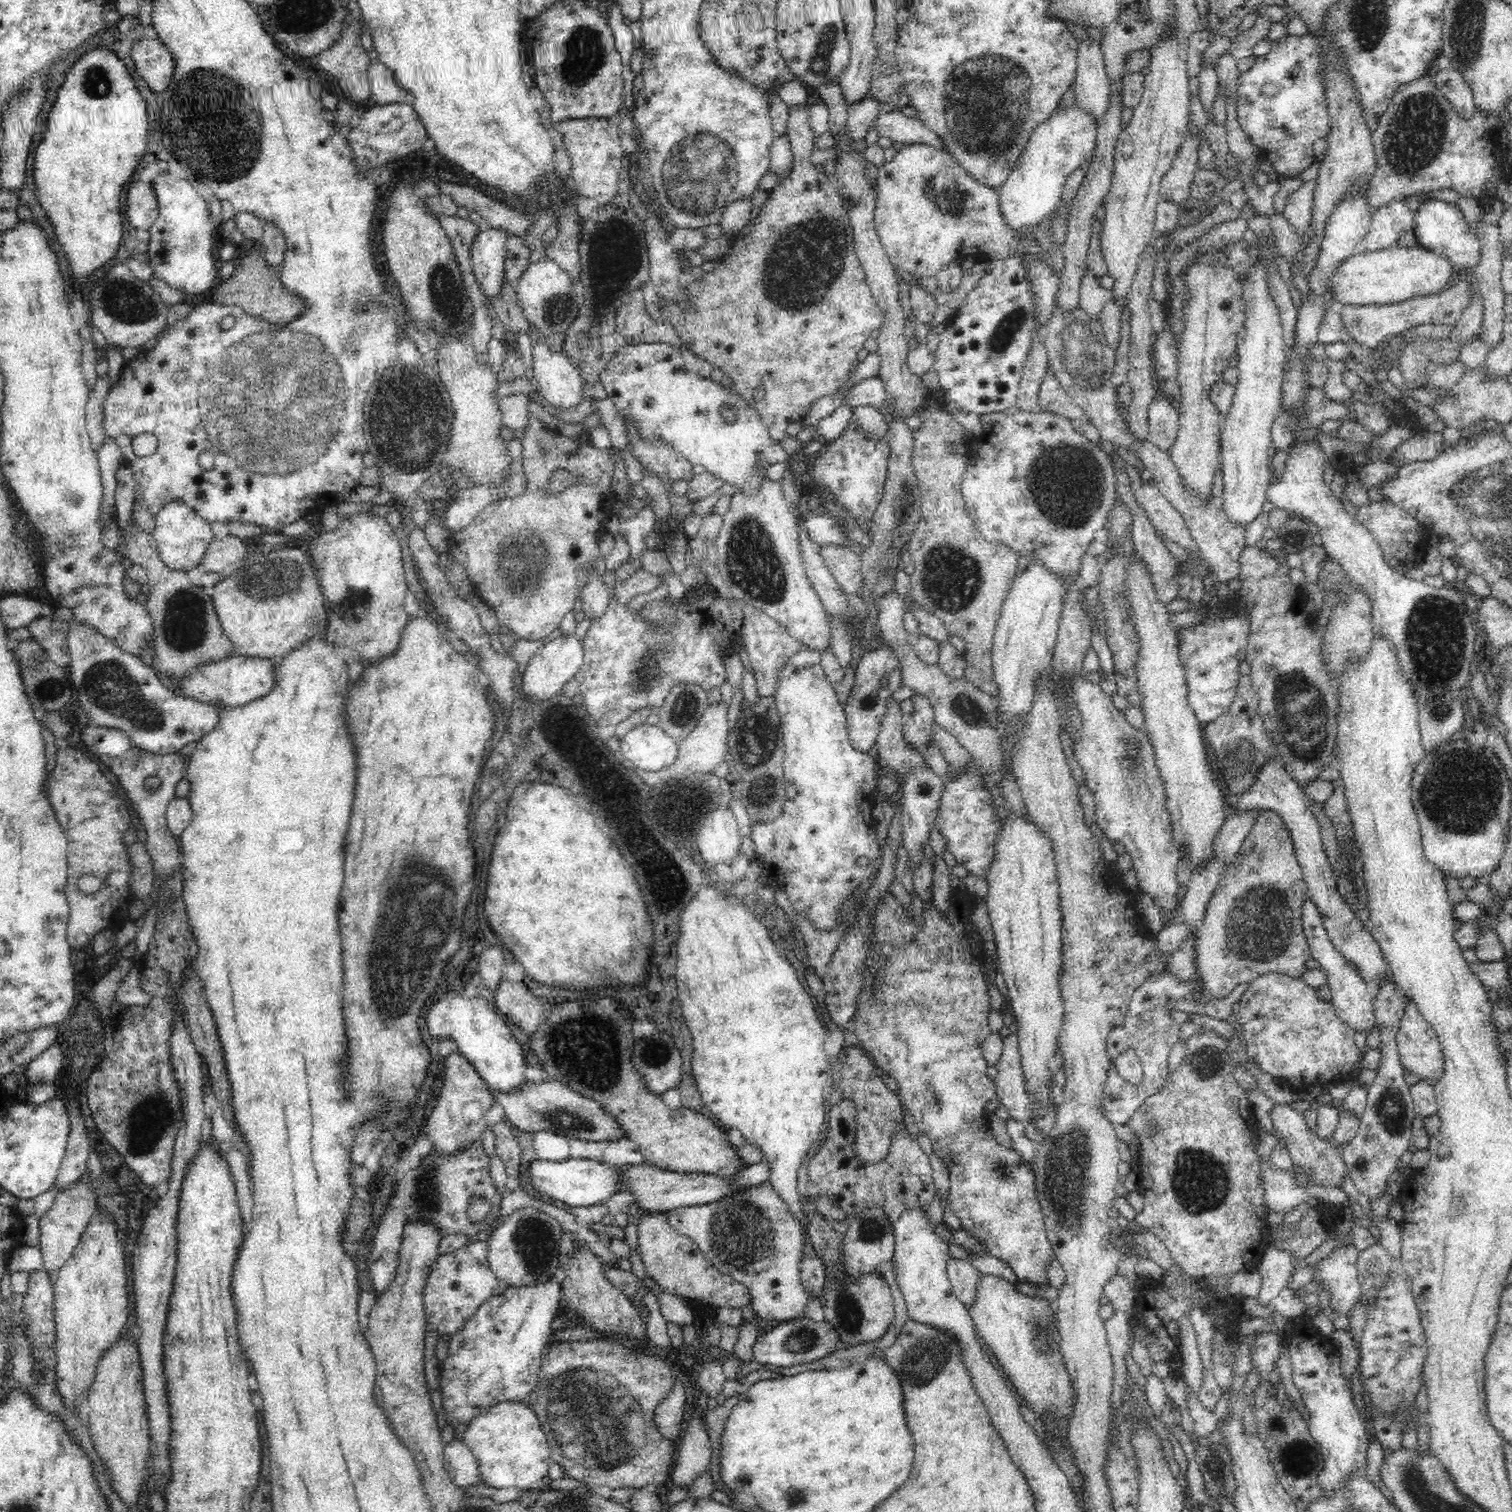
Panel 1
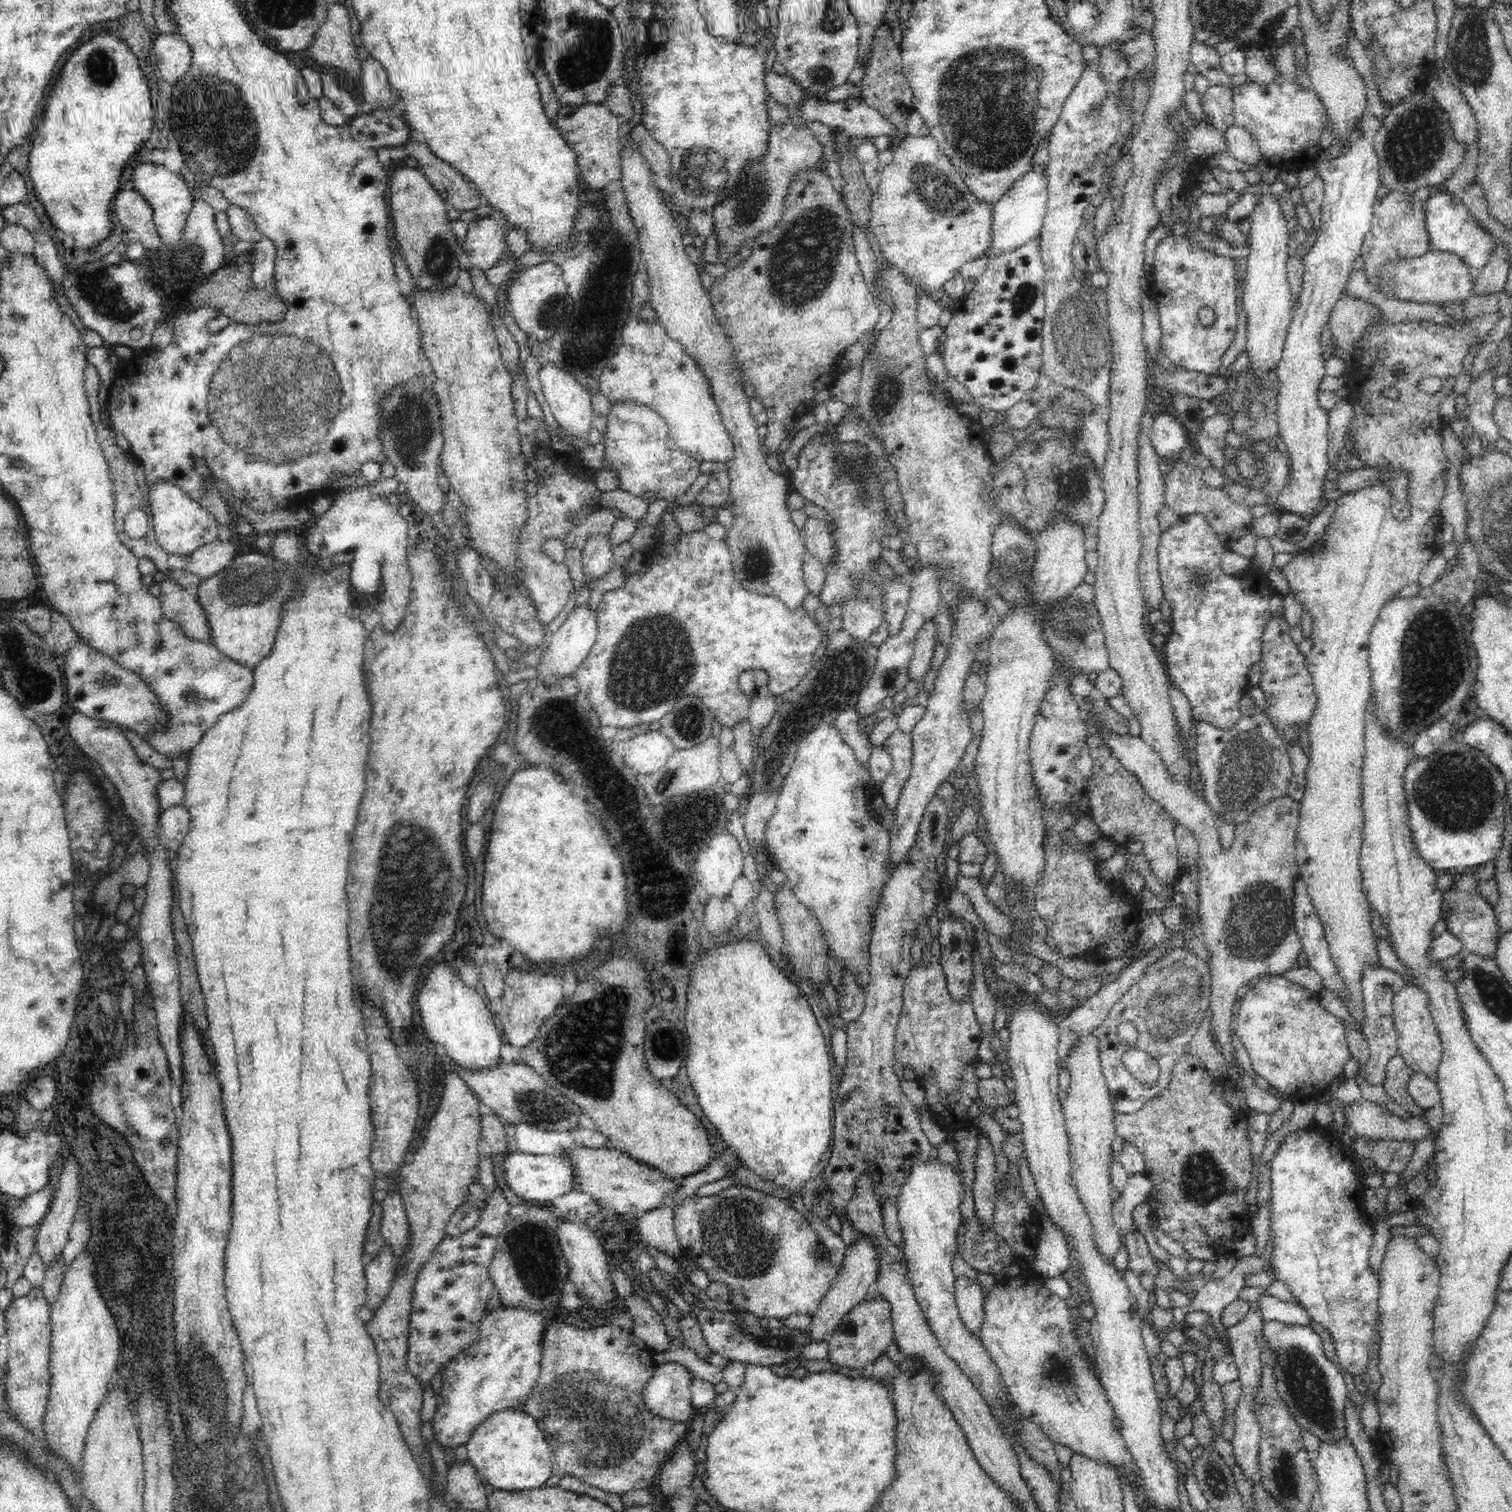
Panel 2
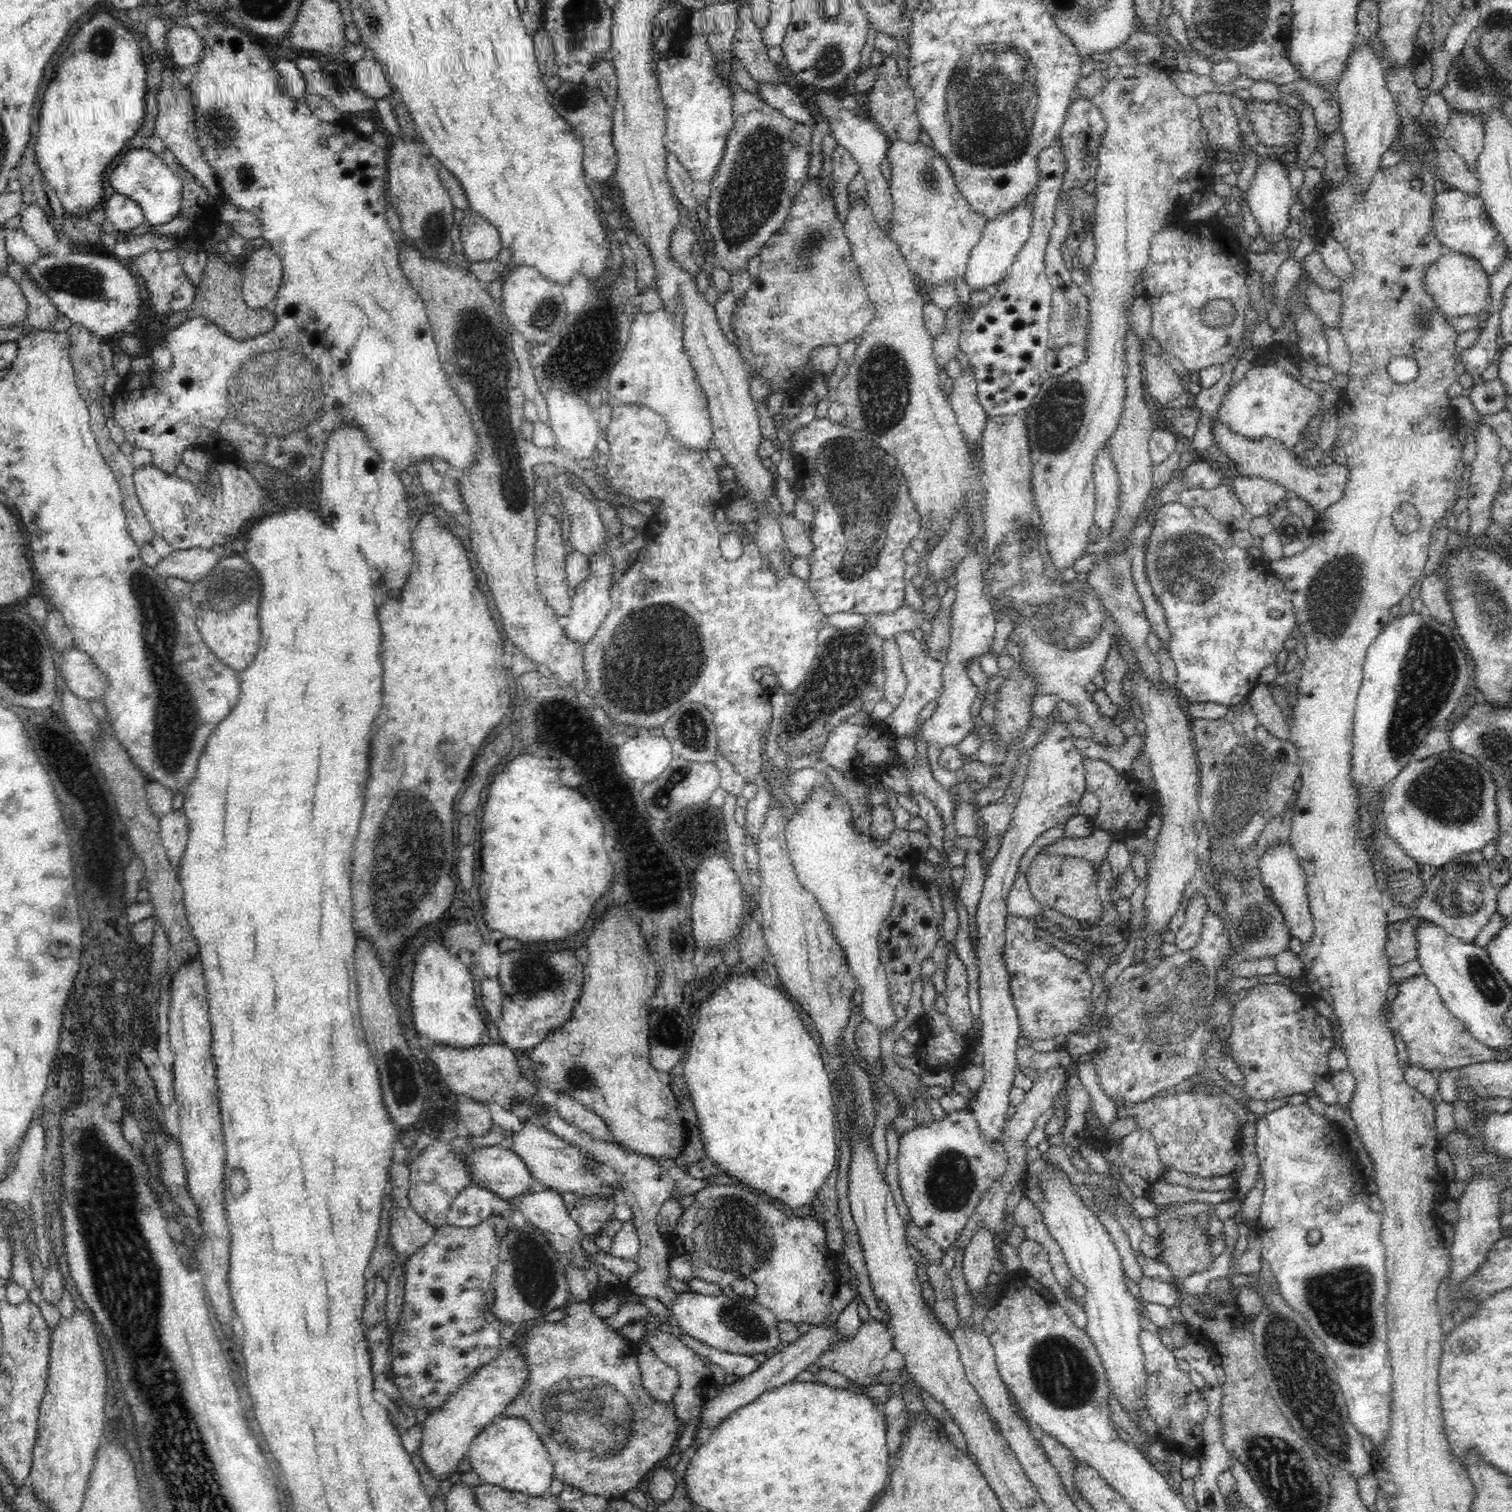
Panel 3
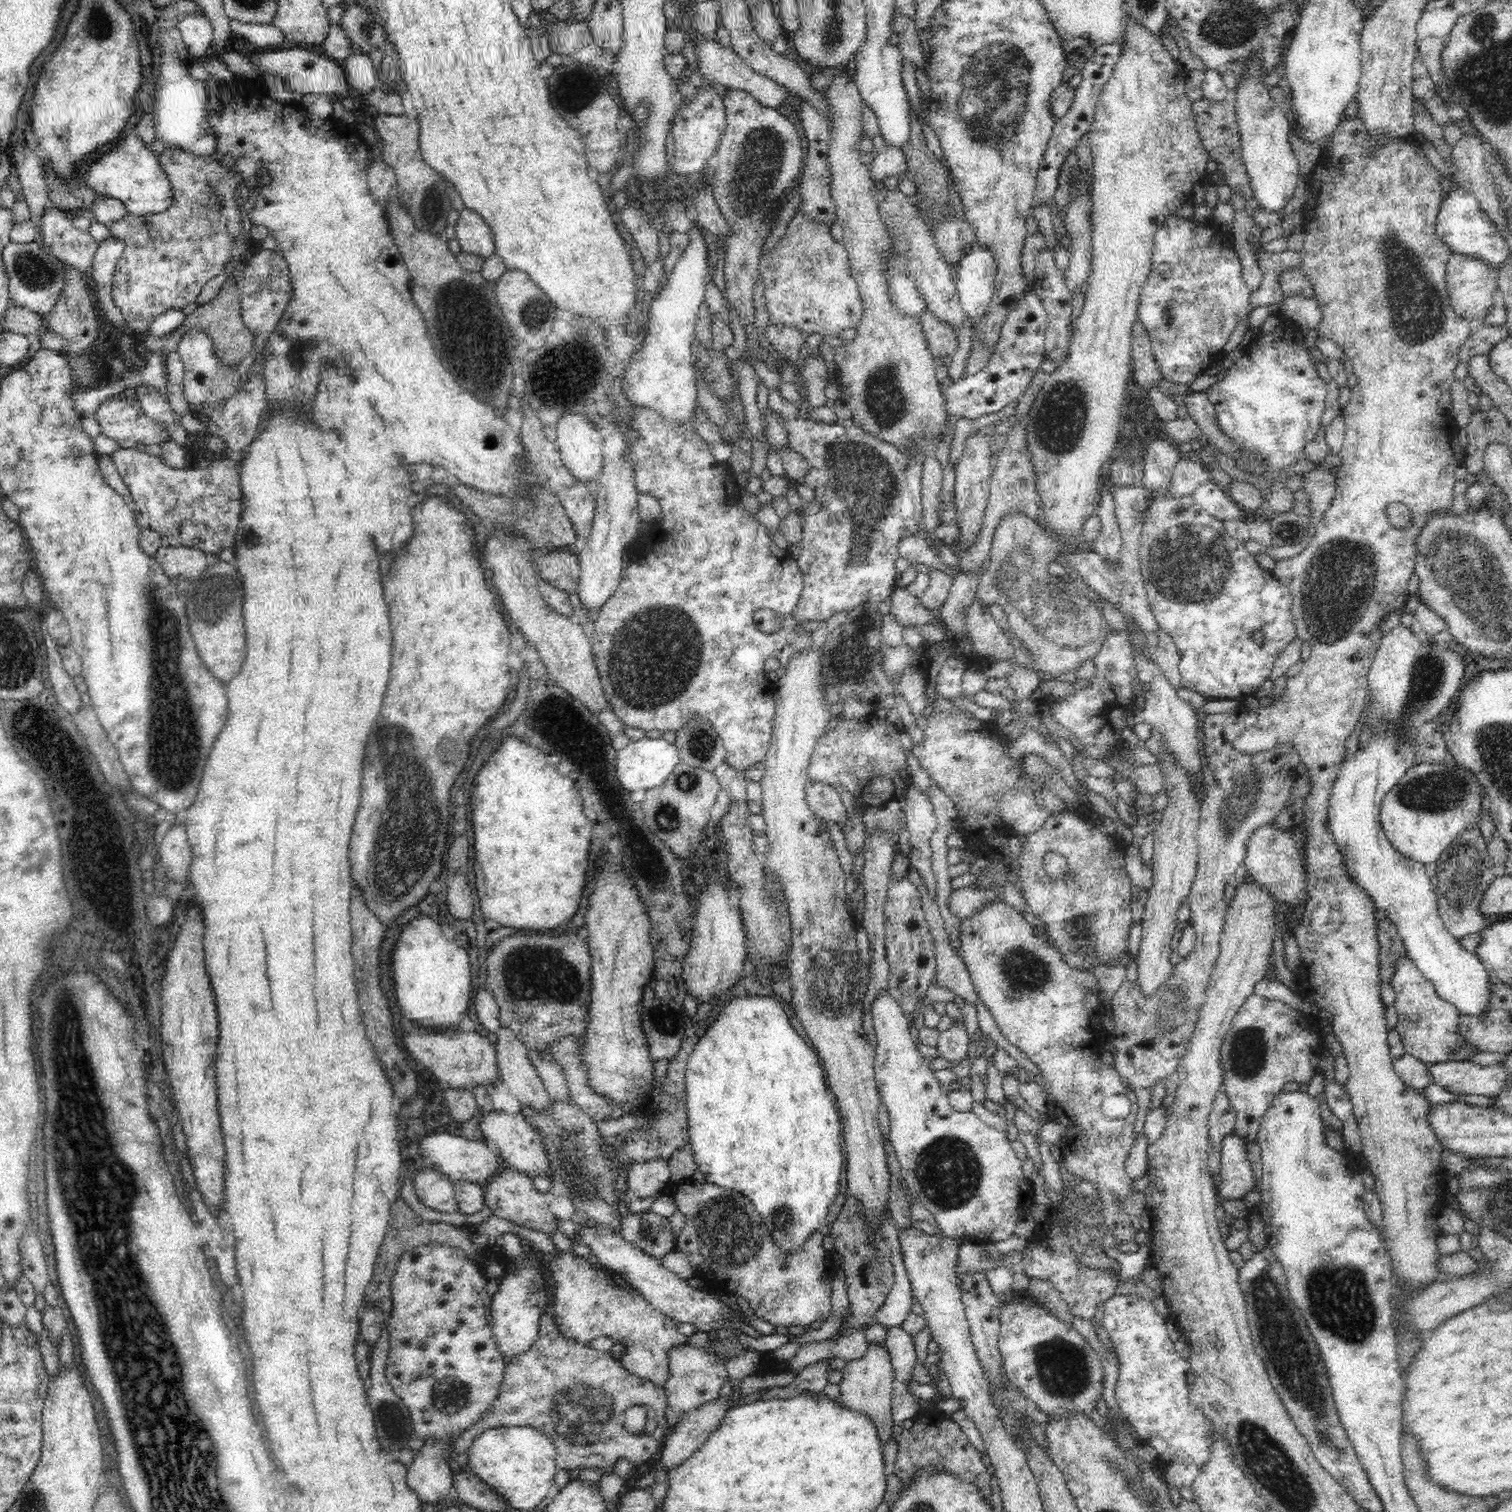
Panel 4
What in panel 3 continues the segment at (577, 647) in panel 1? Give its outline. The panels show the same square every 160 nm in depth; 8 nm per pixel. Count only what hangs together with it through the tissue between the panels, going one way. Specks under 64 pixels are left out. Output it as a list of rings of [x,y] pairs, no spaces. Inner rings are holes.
[[[610,550],[603,553],[596,553],[588,557],[590,563],[589,577],[575,588],[575,595],[571,597],[571,608],[567,614],[567,623],[563,628],[563,636],[566,641],[578,642],[578,645],[585,644],[597,633],[602,621],[610,610],[610,588],[612,588],[612,556]]]

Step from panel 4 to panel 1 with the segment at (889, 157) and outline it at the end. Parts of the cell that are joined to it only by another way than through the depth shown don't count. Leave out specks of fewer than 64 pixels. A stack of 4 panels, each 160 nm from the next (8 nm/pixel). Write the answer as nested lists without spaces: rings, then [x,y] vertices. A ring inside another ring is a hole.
[[[926,143],[898,145],[897,154],[892,160],[885,161],[878,167],[874,194],[875,229],[890,263],[914,282],[918,278],[936,276],[947,263],[962,262],[967,256],[972,256],[975,262],[982,263],[1027,254],[1028,257],[1040,259],[1044,264],[1050,264],[1050,267],[1054,267],[1054,273],[1061,275],[1063,256],[1059,248],[1044,253],[1034,239],[1018,239],[1014,229],[1005,223],[999,207],[1000,189],[1000,186],[994,188],[978,182],[944,149]]]

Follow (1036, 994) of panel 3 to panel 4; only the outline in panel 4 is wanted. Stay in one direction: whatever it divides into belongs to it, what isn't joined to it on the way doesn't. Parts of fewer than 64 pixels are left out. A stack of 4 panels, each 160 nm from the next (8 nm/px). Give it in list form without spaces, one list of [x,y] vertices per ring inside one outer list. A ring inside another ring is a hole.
[[[1002,901],[986,903],[979,913],[974,913],[967,919],[961,919],[959,931],[961,956],[970,973],[974,990],[994,1017],[1000,1034],[1016,1048],[1025,1052],[1043,1074],[1041,1083],[1050,1100],[1046,1115],[1052,1122],[1061,1124],[1066,1130],[1066,1135],[1060,1140],[1060,1158],[1064,1161],[1062,1166],[1070,1174],[1083,1180],[1080,1185],[1072,1188],[1062,1186],[1060,1194],[1063,1199],[1061,1204],[1053,1209],[1054,1214],[1062,1214],[1064,1219],[1069,1221],[1072,1208],[1077,1208],[1077,1213],[1073,1216],[1078,1230],[1084,1227],[1096,1229],[1103,1223],[1103,1231],[1114,1234],[1116,1241],[1120,1243],[1132,1241],[1135,1230],[1132,1227],[1131,1216],[1126,1214],[1119,1201],[1133,1193],[1133,1180],[1126,1173],[1126,1158],[1135,1142],[1134,1124],[1138,1114],[1138,1102],[1134,1091],[1126,1088],[1126,1083],[1114,1073],[1114,1069],[1108,1068],[1106,1074],[1102,1070],[1104,1064],[1098,1055],[1104,1050],[1101,1040],[1105,1034],[1100,1026],[1096,1026],[1100,1024],[1100,1020],[1096,1018],[1102,1018],[1102,1014],[1096,1014],[1095,1010],[1094,998],[1099,992],[1095,972],[1078,970],[1077,967],[1070,966],[1063,958],[1061,951],[1042,936],[1038,927],[1029,924],[1022,912],[1016,911],[1009,903]],[[1112,1094],[1124,1094],[1132,1100],[1130,1114],[1124,1120],[1114,1122],[1102,1114],[1102,1100]],[[1084,1187],[1089,1190],[1088,1198],[1082,1190]],[[1064,1190],[1075,1190],[1079,1200],[1067,1199]],[[1086,1206],[1092,1206],[1092,1208],[1086,1211]]]

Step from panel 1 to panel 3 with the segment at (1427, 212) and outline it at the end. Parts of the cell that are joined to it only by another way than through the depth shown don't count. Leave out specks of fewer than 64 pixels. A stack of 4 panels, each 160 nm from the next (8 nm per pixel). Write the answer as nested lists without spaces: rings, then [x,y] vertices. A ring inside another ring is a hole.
[[[1446,187],[1442,193],[1435,195],[1432,222],[1436,238],[1445,251],[1471,257],[1482,266],[1486,275],[1494,275],[1505,262],[1508,248],[1502,235],[1494,228],[1490,215],[1484,209],[1482,200],[1478,200],[1477,194]]]

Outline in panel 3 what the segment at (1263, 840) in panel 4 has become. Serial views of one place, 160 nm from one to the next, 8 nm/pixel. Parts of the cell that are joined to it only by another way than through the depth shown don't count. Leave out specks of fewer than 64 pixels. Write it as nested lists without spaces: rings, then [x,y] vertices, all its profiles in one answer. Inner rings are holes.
[[[1291,843],[1272,845],[1268,853],[1263,854],[1260,869],[1262,880],[1265,880],[1266,887],[1270,888],[1269,896],[1273,898],[1273,901],[1277,903],[1278,908],[1282,911],[1291,934],[1302,943],[1311,941],[1314,923],[1309,907],[1307,877],[1302,865],[1298,862],[1298,855],[1294,853]]]

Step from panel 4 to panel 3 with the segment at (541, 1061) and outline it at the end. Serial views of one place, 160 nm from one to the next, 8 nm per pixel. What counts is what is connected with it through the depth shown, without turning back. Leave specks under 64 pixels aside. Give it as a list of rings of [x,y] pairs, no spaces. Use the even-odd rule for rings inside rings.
[[[557,1093],[552,1108],[556,1109],[566,1122],[576,1125],[578,1129],[586,1131],[594,1138],[611,1140],[606,1121],[602,1120],[602,1117],[599,1117],[594,1111],[581,1105],[580,1102],[574,1101],[574,1098],[566,1096],[566,1093]]]

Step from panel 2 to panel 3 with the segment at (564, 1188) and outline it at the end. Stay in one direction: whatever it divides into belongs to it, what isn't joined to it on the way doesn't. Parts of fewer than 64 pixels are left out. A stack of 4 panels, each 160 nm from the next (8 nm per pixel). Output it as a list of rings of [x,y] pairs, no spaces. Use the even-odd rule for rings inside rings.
[[[468,1146],[466,1149],[469,1151],[466,1151],[465,1159],[466,1162],[469,1162],[469,1170],[473,1170],[471,1178],[474,1183],[499,1197],[509,1199],[522,1193],[528,1193],[530,1189],[543,1187],[533,1180],[532,1170],[529,1170],[523,1159],[511,1149],[505,1149],[501,1146],[475,1148]]]

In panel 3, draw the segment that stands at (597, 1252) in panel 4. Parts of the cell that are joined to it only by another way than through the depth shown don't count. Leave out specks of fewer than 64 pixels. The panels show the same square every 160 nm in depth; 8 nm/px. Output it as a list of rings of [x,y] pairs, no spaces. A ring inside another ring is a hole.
[[[684,1288],[671,1302],[669,1312],[676,1318],[683,1332],[688,1332],[696,1340],[721,1352],[754,1356],[754,1352],[776,1348],[779,1341],[776,1317],[766,1307],[748,1298],[704,1296],[698,1292],[686,1291]]]

